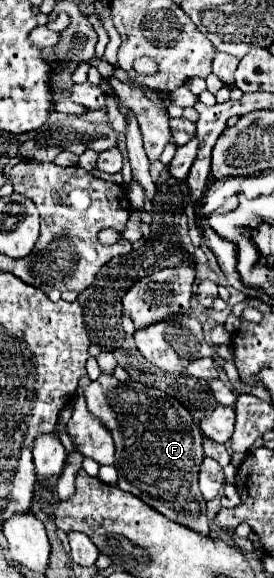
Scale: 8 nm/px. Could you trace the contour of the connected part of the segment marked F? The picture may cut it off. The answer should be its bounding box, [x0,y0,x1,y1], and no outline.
[85,374,209,536]

